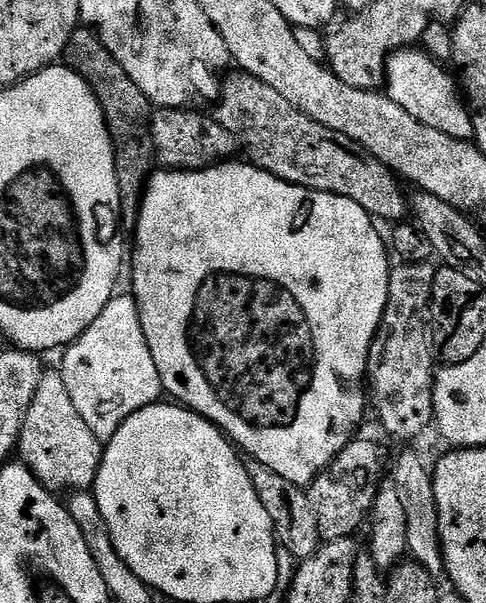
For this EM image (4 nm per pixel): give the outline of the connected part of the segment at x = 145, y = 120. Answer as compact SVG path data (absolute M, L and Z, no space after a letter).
M77 29L72 35L66 63L87 81L100 100L104 118L108 120L108 129L112 132L112 141L116 144L119 170L124 173L137 171L143 177L151 176L154 171L152 163L156 159L156 146L151 132L154 108L146 93L142 93L142 89L130 81L130 73L126 73L126 69L114 61L114 53L110 53L110 49L106 49L106 45L102 45L100 38L91 30Z

